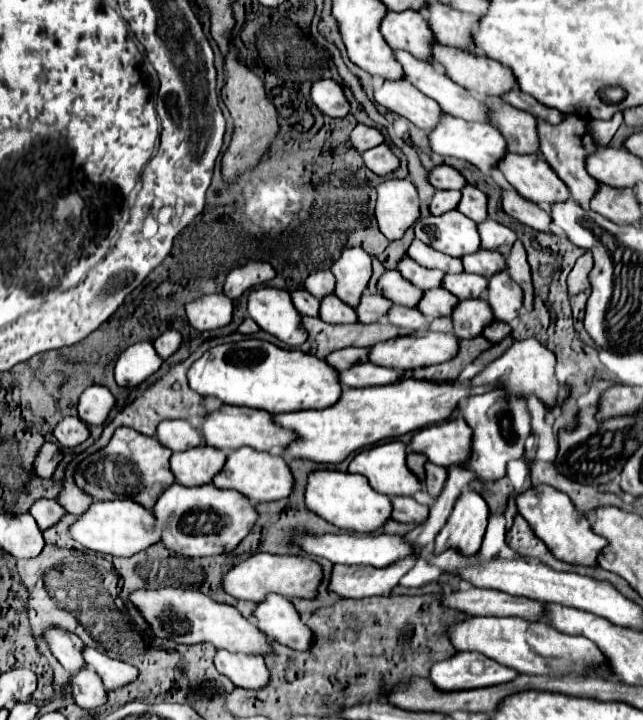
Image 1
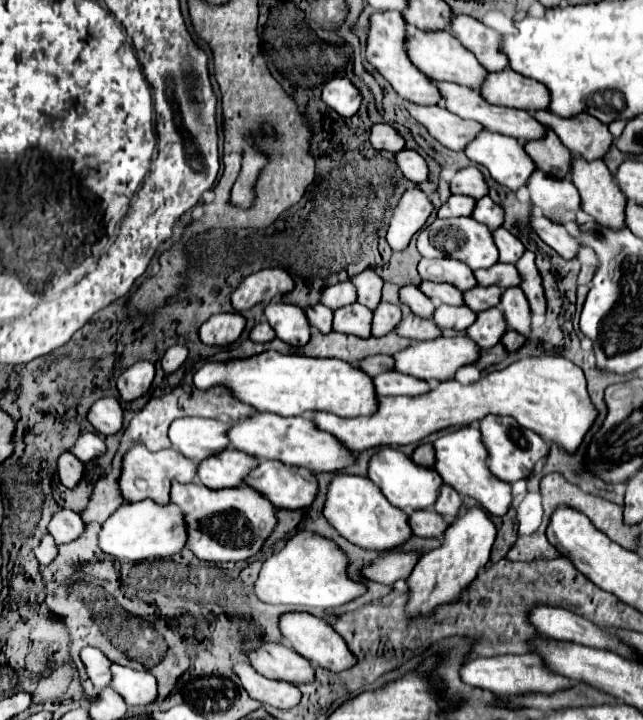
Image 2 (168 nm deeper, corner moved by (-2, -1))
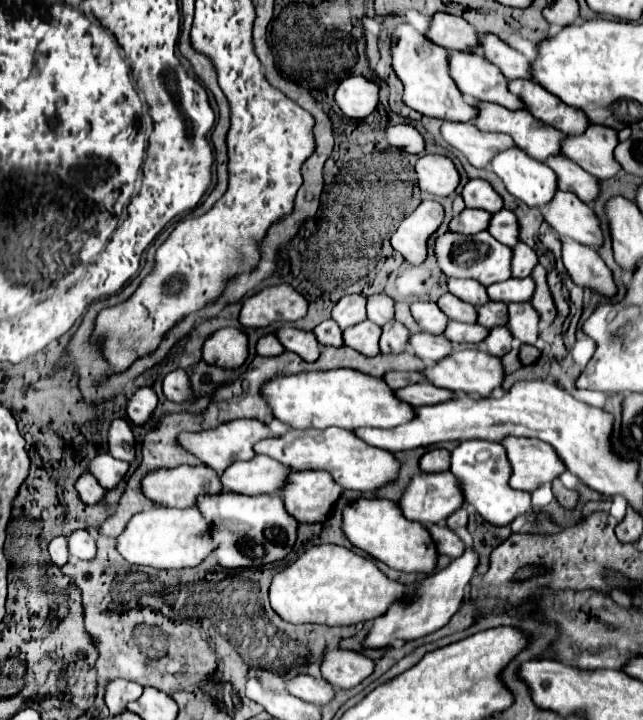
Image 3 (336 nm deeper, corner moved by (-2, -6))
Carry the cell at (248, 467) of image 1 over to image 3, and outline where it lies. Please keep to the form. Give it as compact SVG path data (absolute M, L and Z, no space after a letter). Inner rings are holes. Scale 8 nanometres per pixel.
M292 472L282 486L282 500L286 512L298 522L324 522L338 500L342 488L328 472Z

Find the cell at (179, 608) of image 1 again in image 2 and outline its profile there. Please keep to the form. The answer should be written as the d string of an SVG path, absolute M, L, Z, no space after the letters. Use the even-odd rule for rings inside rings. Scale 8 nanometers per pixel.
M262 643L248 655L252 667L268 679L286 681L292 685L306 685L316 679L314 665L294 649L288 649L280 643Z

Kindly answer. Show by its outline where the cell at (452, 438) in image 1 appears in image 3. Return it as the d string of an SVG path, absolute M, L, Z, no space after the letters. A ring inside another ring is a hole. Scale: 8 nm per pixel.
M466 440L460 442L450 452L450 472L456 476L464 502L474 506L476 512L494 526L506 526L516 516L532 512L530 506L530 494L512 490L508 486L510 478L510 464L506 460L506 452L500 442L488 442L488 440Z

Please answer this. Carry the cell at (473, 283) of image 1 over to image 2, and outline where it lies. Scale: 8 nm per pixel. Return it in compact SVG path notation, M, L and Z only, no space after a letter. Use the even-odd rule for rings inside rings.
M474 287L470 291L464 291L464 301L474 313L482 313L490 307L496 307L500 303L500 297L500 287Z

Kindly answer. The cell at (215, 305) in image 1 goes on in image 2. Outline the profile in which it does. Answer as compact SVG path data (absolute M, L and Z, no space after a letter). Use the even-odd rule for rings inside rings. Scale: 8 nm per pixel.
M218 313L200 327L200 339L206 345L230 345L244 331L246 319L240 313Z

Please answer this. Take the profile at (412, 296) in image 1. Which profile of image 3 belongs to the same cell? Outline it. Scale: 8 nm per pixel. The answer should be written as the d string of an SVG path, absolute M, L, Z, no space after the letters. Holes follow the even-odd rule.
M416 300L410 304L410 312L422 330L426 330L430 334L442 334L444 332L448 316L444 312L440 312L436 302Z

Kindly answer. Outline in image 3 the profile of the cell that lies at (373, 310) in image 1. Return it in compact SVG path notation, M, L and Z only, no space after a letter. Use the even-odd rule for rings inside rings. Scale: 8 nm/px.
M390 320L382 326L382 336L380 336L380 352L390 354L390 352L404 352L408 344L410 332L404 324Z

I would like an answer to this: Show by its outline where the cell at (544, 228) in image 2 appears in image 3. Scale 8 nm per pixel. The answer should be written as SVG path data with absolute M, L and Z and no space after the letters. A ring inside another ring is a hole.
M562 240L562 260L568 274L578 286L598 290L606 296L616 294L612 272L594 248L578 244L574 240Z

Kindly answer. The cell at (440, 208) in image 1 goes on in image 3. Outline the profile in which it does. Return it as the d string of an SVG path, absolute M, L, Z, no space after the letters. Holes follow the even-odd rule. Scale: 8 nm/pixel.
M464 208L458 216L454 216L448 224L450 230L460 232L460 234L476 234L486 230L490 220L490 212L486 210L472 210L472 208Z

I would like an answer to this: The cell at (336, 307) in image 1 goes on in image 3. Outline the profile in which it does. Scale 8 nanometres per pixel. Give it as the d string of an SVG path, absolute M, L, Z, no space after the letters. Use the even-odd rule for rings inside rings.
M370 320L354 324L354 328L346 328L344 332L344 344L364 356L380 354L378 338L380 338L380 328L376 324L370 324Z

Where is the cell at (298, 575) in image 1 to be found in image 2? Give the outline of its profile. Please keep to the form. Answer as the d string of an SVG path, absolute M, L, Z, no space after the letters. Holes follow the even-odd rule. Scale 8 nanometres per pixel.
M302 531L294 535L280 553L274 553L262 565L260 577L254 587L256 595L264 603L334 609L366 593L364 583L352 581L346 569L348 569L348 557L334 541L316 535L312 531Z

